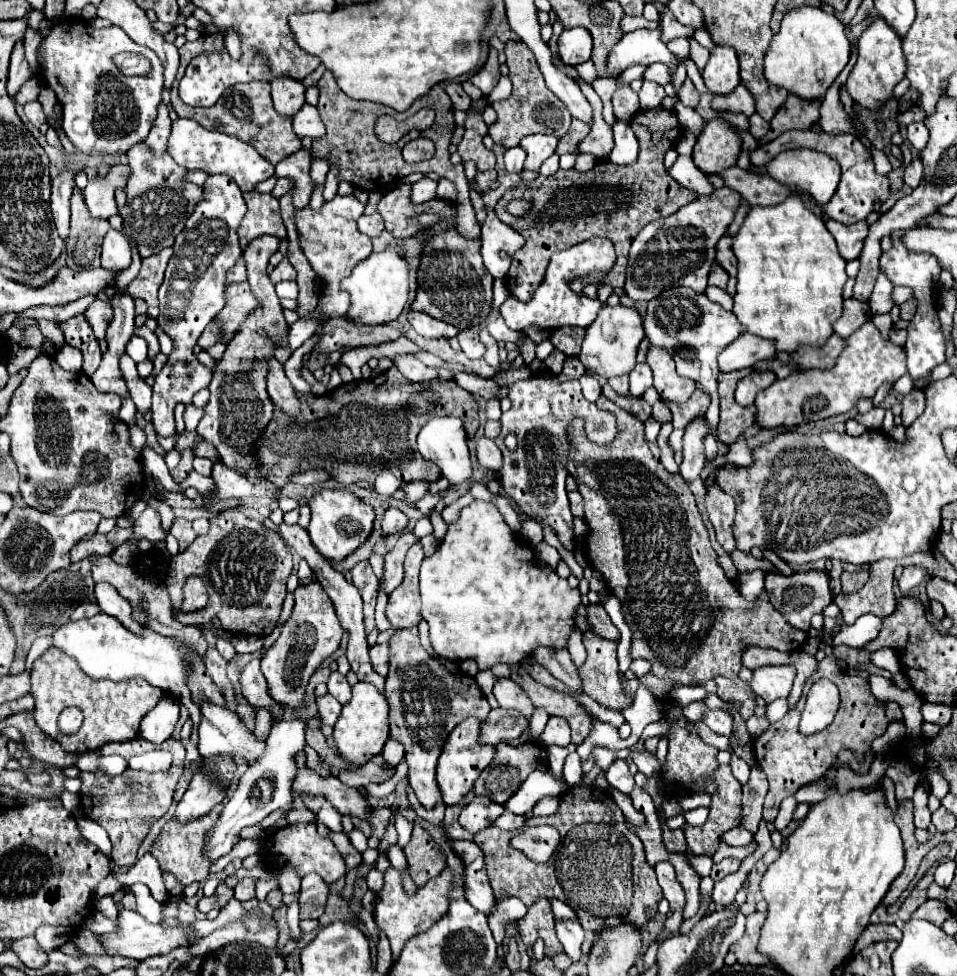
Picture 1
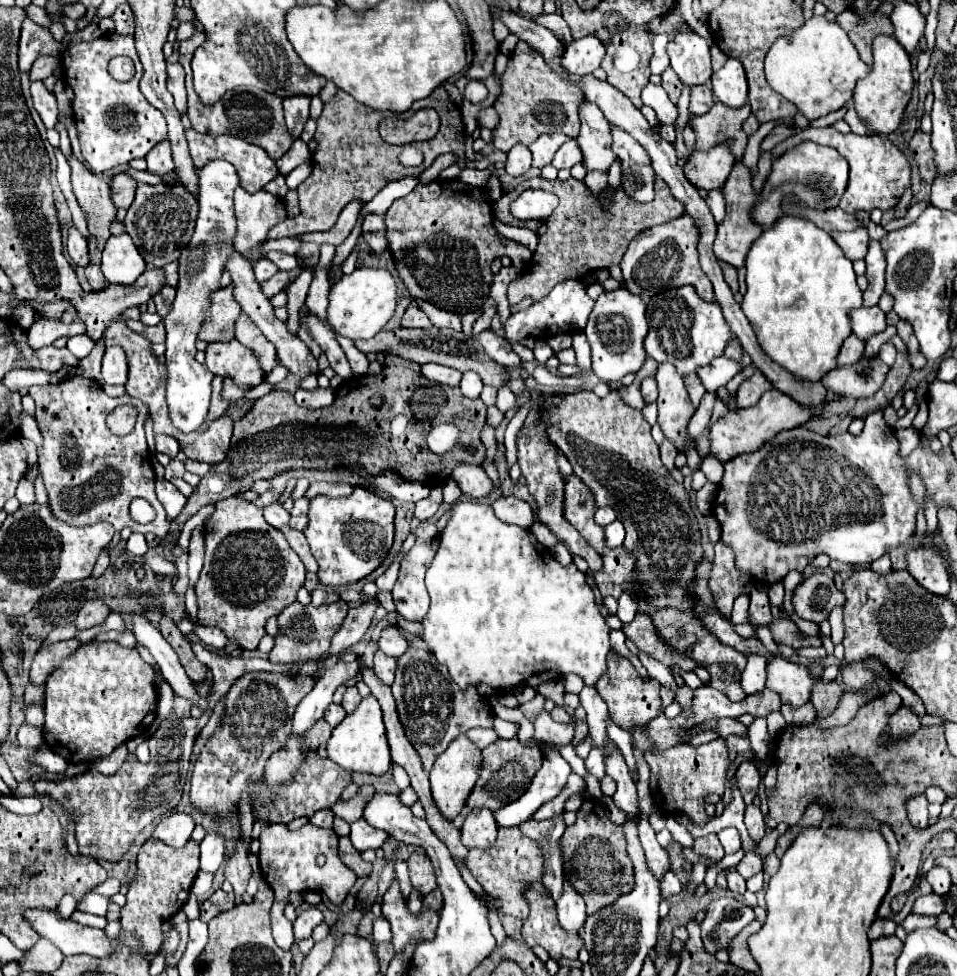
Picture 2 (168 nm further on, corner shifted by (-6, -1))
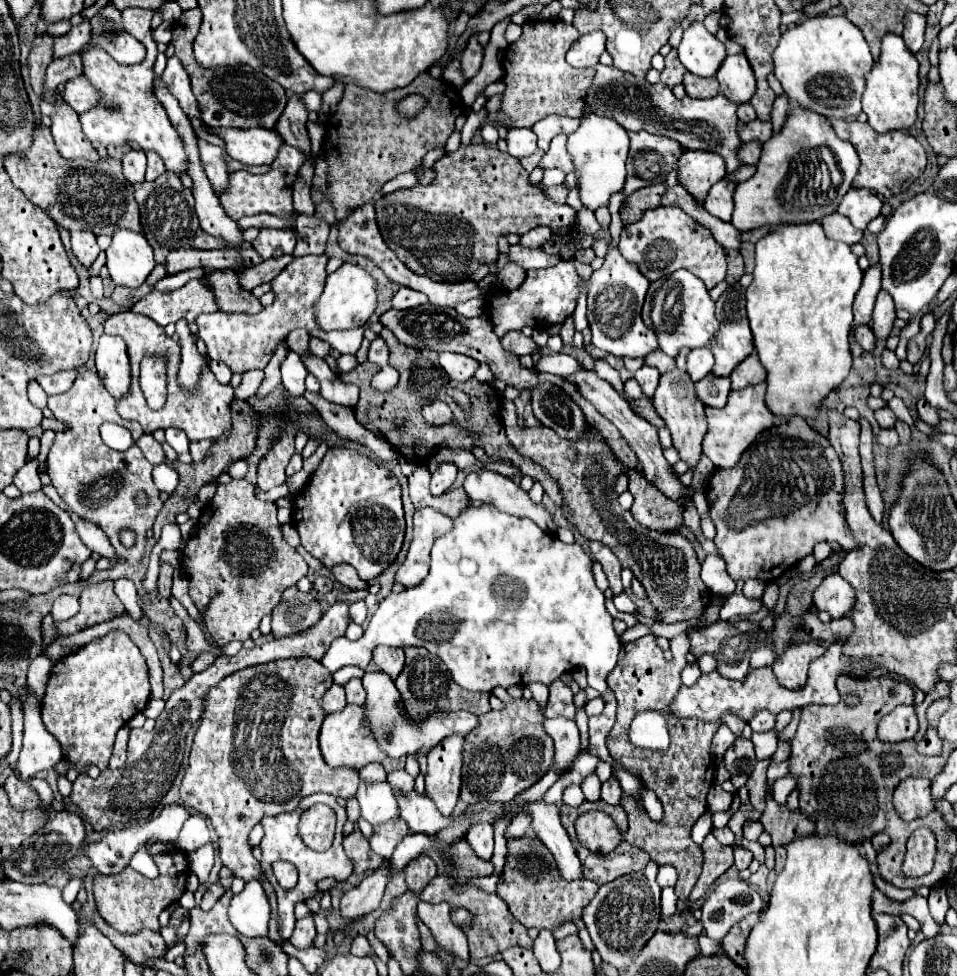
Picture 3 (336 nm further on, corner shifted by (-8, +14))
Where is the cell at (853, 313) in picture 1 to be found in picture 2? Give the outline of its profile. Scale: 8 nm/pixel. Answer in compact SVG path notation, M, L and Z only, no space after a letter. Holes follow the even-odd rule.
M861 307L861 309L855 309L851 313L851 319L853 319L853 333L867 341L869 337L885 331L887 323L885 323L885 313L879 309L879 307Z

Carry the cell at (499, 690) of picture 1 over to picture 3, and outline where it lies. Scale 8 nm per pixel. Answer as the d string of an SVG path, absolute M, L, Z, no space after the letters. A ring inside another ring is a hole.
M565 716L545 718L545 732L549 732L549 736L555 740L555 766L565 772L577 758L581 748L577 724L575 720L567 720Z

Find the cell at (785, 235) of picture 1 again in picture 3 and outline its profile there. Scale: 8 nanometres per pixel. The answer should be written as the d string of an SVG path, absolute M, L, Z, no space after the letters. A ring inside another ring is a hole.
M819 220L813 224L779 224L755 244L755 272L745 292L745 306L755 350L767 370L767 406L777 416L815 416L819 402L849 374L851 352L847 334L853 324L851 306L861 278L857 256L847 244L827 238Z

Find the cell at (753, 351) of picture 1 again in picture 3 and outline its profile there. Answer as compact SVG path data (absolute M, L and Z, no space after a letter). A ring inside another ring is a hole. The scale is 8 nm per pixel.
M695 348L687 356L687 374L693 382L699 382L713 368L713 356L709 348Z

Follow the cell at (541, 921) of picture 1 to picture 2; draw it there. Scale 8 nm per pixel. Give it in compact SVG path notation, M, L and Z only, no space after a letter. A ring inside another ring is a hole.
M529 883L525 897L529 901L529 917L523 921L521 935L529 947L541 945L551 959L567 957L577 959L583 939L577 933L565 931L557 921L555 901L549 893L543 893L543 883Z

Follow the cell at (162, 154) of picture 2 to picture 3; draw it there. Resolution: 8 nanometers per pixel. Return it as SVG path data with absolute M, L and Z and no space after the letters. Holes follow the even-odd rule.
M147 152L147 174L145 174L145 180L151 182L163 172L165 172L163 160L159 160L159 156L155 156L155 152Z

